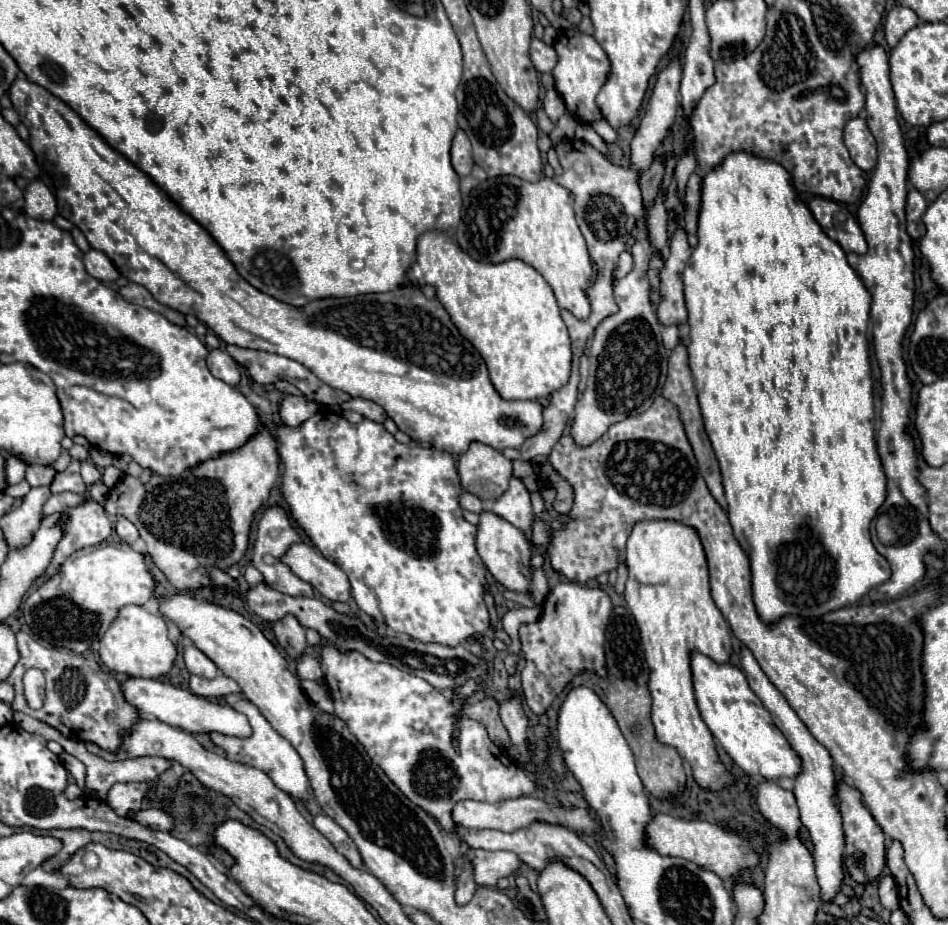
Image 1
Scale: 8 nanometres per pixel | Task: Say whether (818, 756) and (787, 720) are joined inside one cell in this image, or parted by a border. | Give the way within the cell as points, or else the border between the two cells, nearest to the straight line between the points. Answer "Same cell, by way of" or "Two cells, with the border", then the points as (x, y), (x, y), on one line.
Same cell, by way of (802, 740)

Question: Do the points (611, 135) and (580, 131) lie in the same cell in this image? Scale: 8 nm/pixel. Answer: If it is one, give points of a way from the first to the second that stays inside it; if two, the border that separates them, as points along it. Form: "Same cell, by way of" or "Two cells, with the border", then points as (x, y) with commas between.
Two cells, with the border (590, 125), (607, 144)

